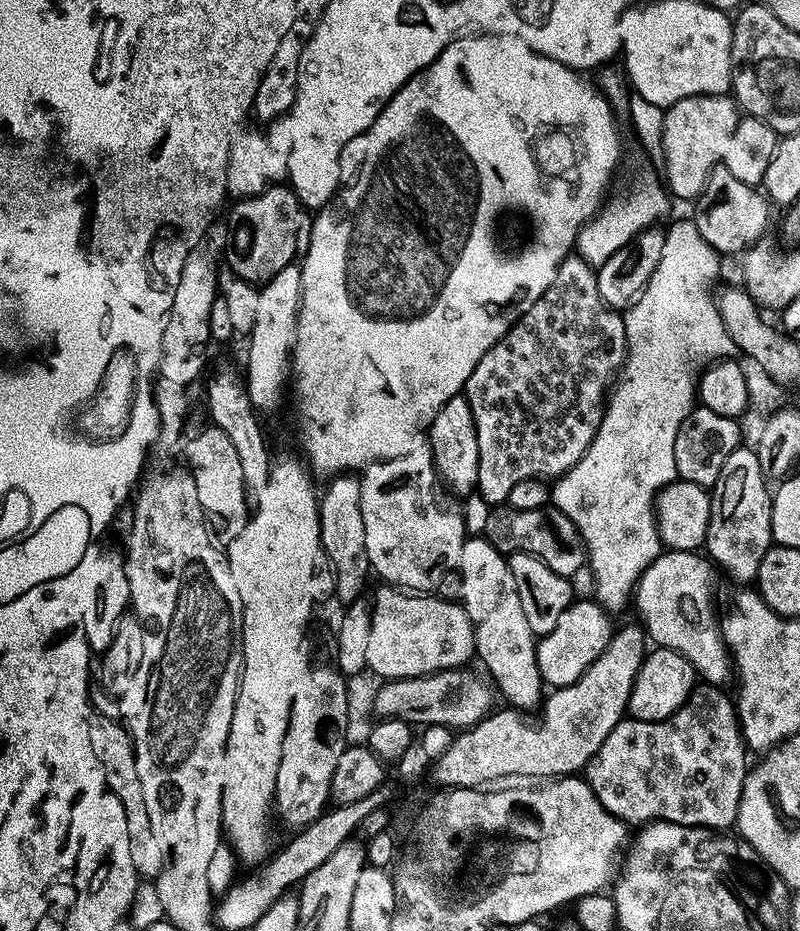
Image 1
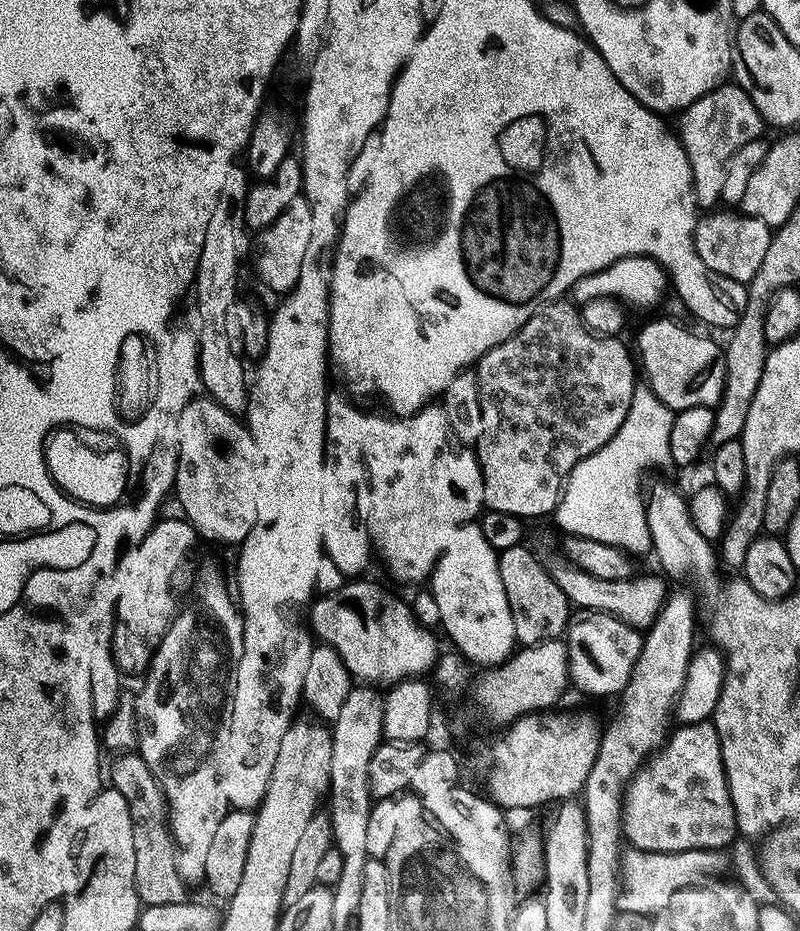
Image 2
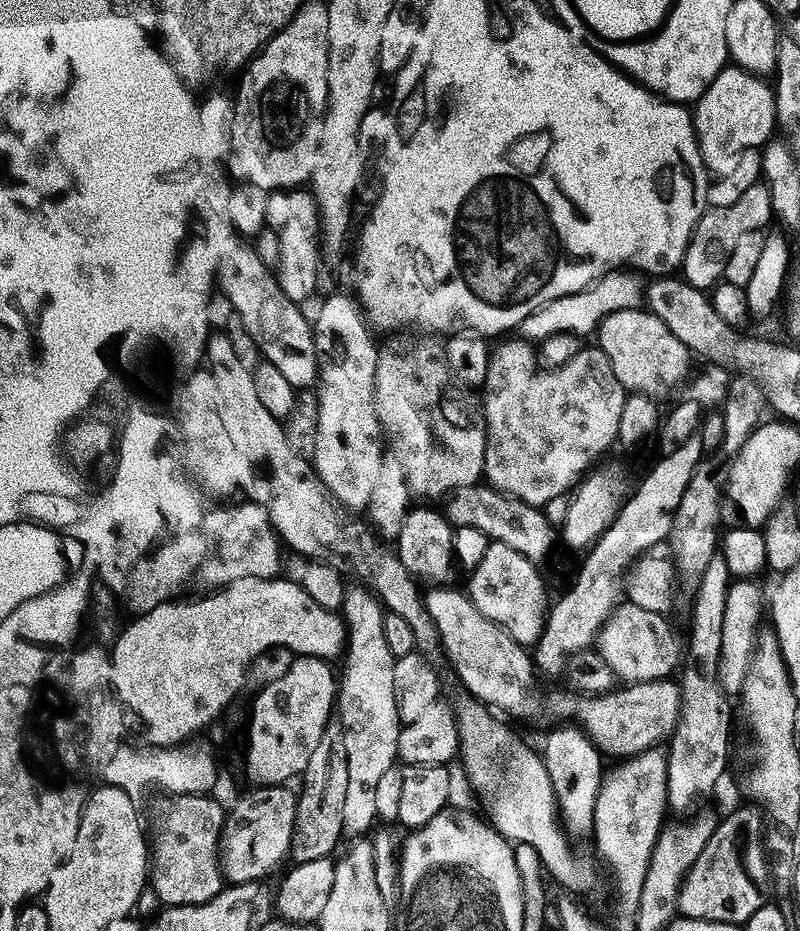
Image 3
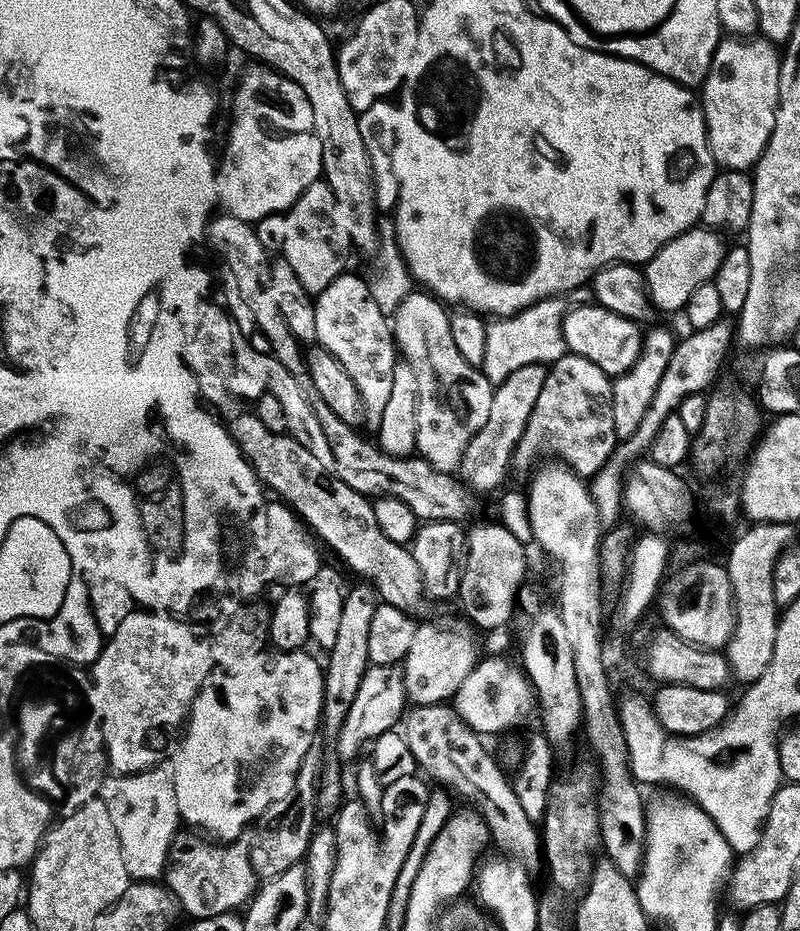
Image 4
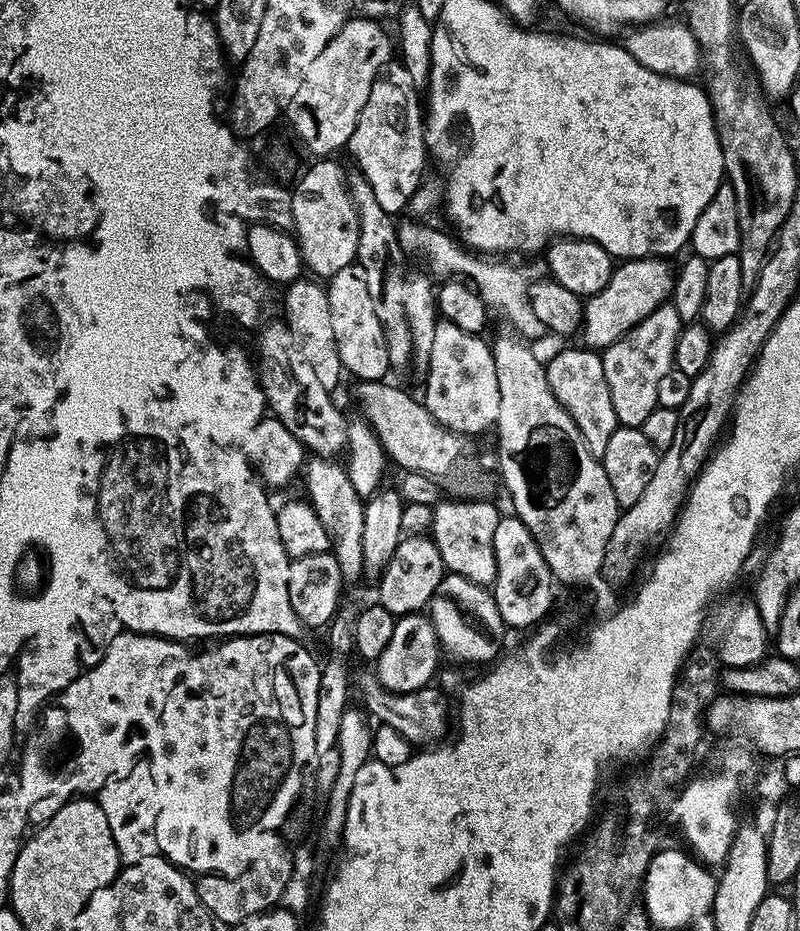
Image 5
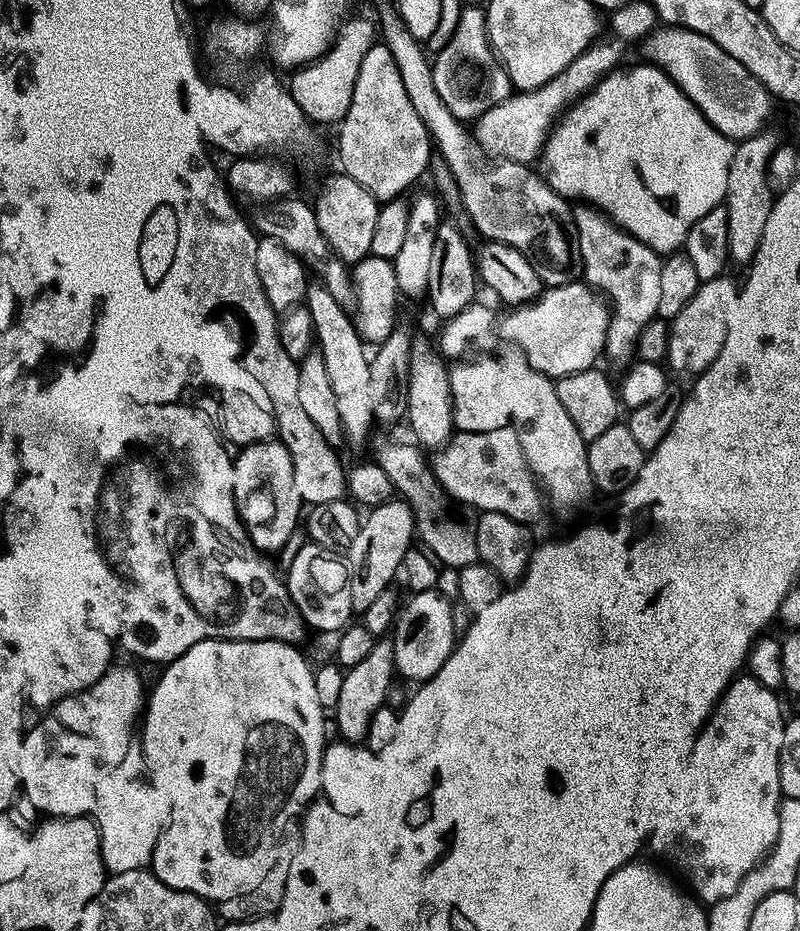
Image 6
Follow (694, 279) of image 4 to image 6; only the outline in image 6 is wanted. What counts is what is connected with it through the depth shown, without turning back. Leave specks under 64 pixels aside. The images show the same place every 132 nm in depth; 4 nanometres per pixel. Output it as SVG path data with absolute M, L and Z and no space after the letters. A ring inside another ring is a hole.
M571 280L560 287L547 287L541 294L526 305L519 305L511 309L500 324L500 334L515 349L520 351L526 363L543 376L559 378L569 376L593 367L603 355L605 338L608 336L609 307L601 295L591 285L582 280Z

